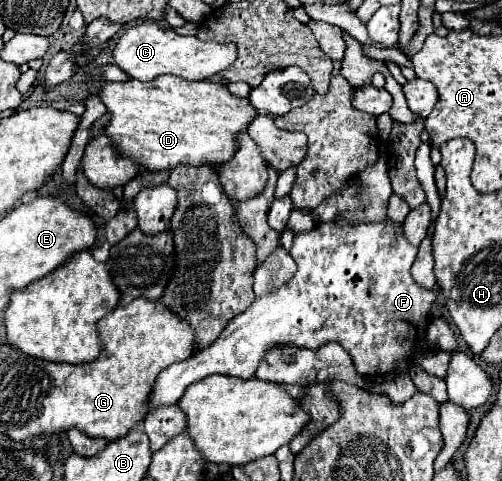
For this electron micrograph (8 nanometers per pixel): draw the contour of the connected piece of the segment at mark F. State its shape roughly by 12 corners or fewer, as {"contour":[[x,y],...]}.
{"contour":[[392,219],[296,233],[298,265],[214,345],[162,371],[150,407],[282,343],[334,341],[362,377],[424,343],[438,289]]}

